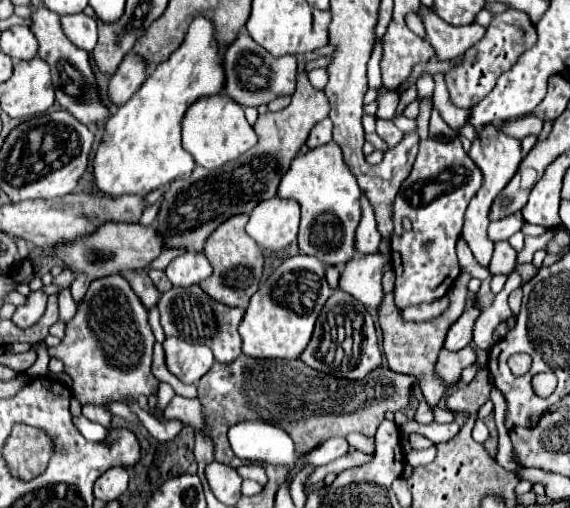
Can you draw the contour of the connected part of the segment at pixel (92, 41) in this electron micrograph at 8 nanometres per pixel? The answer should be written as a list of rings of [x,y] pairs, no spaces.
[[[72,14],[72,16],[62,16],[62,30],[68,36],[68,40],[72,44],[76,44],[78,48],[92,52],[98,40],[98,32],[96,32],[96,20],[88,18],[86,14]]]

